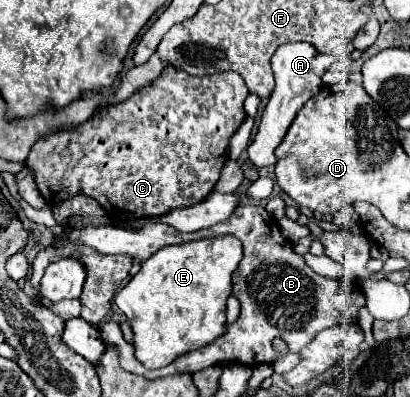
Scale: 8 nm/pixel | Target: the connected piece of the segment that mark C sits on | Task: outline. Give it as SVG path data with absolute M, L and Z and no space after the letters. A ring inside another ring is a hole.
M165 66L161 78L149 86L143 86L141 90L137 90L129 100L125 102L119 102L119 104L113 104L113 106L105 106L105 108L99 108L93 112L93 116L89 120L85 120L83 124L77 124L75 128L61 128L57 132L51 132L43 138L39 138L35 142L35 146L31 148L29 152L29 158L27 158L27 168L33 172L35 176L35 182L37 182L37 188L41 192L41 196L45 198L45 202L49 206L55 206L75 194L87 194L91 198L95 198L107 212L107 216L113 220L113 222L125 222L125 220L147 220L147 218L153 218L153 216L163 216L163 214L169 214L177 208L187 208L187 206L195 206L199 202L203 202L211 192L213 192L213 186L217 184L219 180L219 172L223 168L223 164L227 162L227 146L229 146L229 140L231 136L237 132L237 128L241 126L241 122L247 118L245 110L243 110L243 102L247 98L249 90L243 82L243 78L237 74L237 72L217 72L217 74L211 74L211 76L191 76L183 70L175 70L173 66Z

